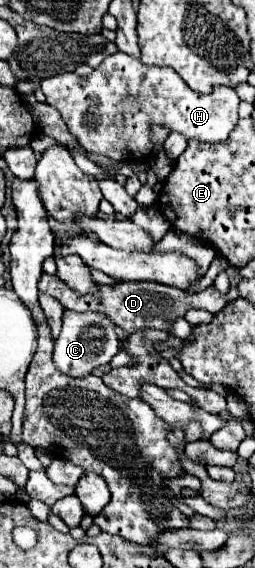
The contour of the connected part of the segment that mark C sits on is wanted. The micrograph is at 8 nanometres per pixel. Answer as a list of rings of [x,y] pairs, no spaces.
[[[65,309],[65,313],[63,313],[63,329],[61,329],[59,337],[55,339],[55,351],[53,351],[55,365],[63,373],[73,375],[73,377],[75,375],[77,377],[89,375],[93,367],[109,363],[111,357],[119,353],[121,341],[117,337],[115,329],[117,329],[117,325],[105,313],[97,313],[97,311],[77,313],[77,311]]]

